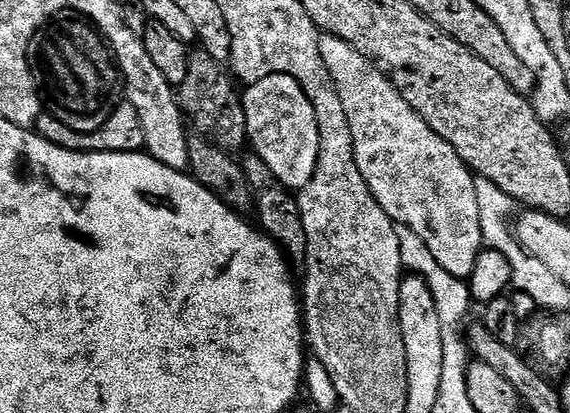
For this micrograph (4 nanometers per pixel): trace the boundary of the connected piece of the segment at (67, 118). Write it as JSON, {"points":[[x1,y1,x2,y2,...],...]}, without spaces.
{"points":[[58,16,46,22,33,37,29,45,29,66,33,69,33,79,40,89,44,109,63,120,67,128,75,128,75,132,95,132,103,128,103,124,107,124,107,120,123,100,121,68,109,43,101,37,96,26,80,16,65,17]]}

